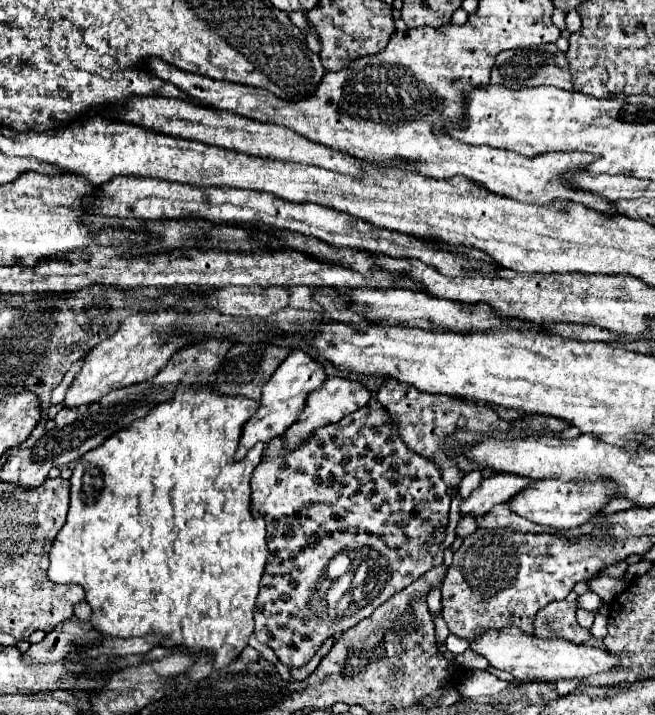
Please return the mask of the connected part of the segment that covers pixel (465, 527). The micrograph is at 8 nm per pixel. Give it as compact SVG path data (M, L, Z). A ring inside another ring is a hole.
M466 516L464 520L458 522L458 526L456 526L456 534L458 534L460 538L466 538L466 536L470 536L476 528L478 528L476 518L474 518L474 516Z

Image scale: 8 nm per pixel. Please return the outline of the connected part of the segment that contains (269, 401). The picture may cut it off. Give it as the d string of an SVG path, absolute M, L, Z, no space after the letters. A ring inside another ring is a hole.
M294 350L286 356L286 360L278 366L278 370L268 378L268 382L262 386L262 396L260 396L260 406L254 412L254 416L244 424L242 428L242 436L240 436L240 444L238 450L234 454L236 460L242 460L246 456L246 452L256 444L256 442L270 442L276 436L284 434L284 428L290 426L298 416L300 410L304 410L304 402L306 396L320 388L322 382L326 380L324 368L312 360L306 352L302 350Z

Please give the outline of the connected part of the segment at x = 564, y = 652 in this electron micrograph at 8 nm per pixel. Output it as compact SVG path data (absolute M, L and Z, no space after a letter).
M508 626L498 632L486 630L484 636L470 642L470 650L484 656L492 668L510 672L514 678L524 682L530 678L546 678L548 684L554 684L556 678L586 678L598 672L610 672L618 664L618 656L610 654L608 650L586 644L572 644L568 640L542 640L524 634L516 626Z

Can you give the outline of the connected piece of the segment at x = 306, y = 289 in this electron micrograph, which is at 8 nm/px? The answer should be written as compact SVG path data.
M292 286L288 288L290 292L290 300L288 300L288 306L290 308L300 308L300 310L312 310L312 312L324 312L322 306L312 298L314 290L310 286Z

